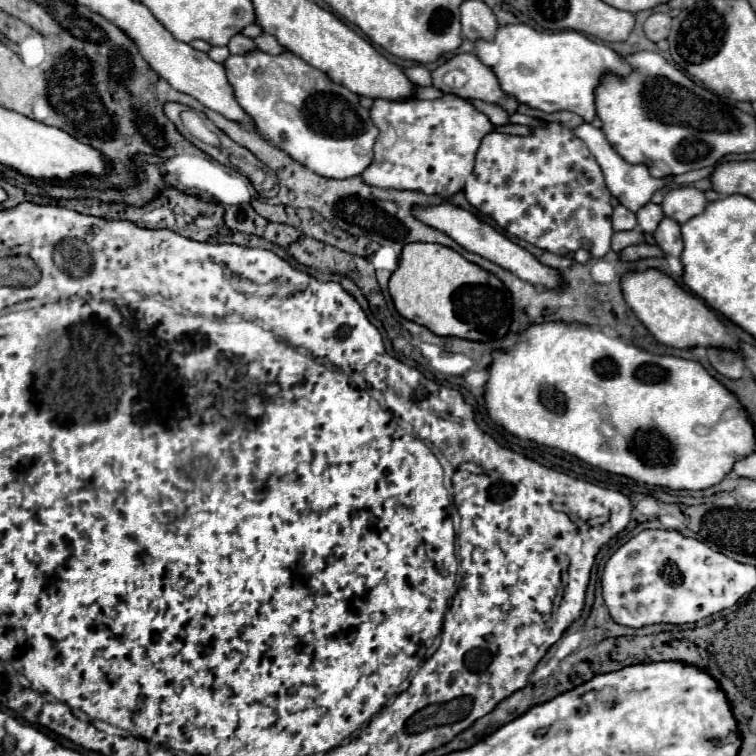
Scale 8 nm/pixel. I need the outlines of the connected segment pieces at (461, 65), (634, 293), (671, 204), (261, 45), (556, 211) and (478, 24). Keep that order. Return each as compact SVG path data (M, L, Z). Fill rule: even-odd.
M459 53L455 57L451 57L449 61L445 61L443 65L439 65L433 73L433 87L441 89L443 93L453 93L453 95L459 95L463 99L481 99L481 101L487 101L487 103L495 103L495 105L501 105L509 115L513 115L517 111L517 101L513 97L505 97L505 93L501 91L493 71L489 67L485 67L473 53ZM453 69L459 69L467 75L467 83L465 87L461 89L447 89L443 85L443 75L447 71L453 71Z
M647 269L645 273L629 273L621 279L623 295L627 305L635 311L641 323L651 331L651 335L669 347L675 349L691 349L691 347L719 347L739 351L739 343L729 339L725 325L719 317L703 303L703 299L681 289L671 277L663 275L657 269Z
M677 187L671 189L665 197L663 197L663 213L677 221L679 225L689 221L691 217L699 215L707 205L707 199L703 195L703 191L695 189L695 187Z
M261 33L261 35L255 37L253 41L255 41L257 49L261 49L261 51L265 51L265 53L271 53L271 55L277 55L277 53L285 51L285 47L281 47L281 45L277 43L277 39L275 39L273 35L267 35L267 33Z
M547 123L547 127L531 129L531 135L527 137L499 131L489 133L481 141L475 169L465 183L465 197L481 215L493 219L509 235L555 255L567 255L585 247L599 259L611 249L611 193L607 191L603 173L587 145L561 123Z
M463 1L461 7L461 31L463 37L477 41L485 39L491 41L497 31L497 19L493 11L483 1Z

